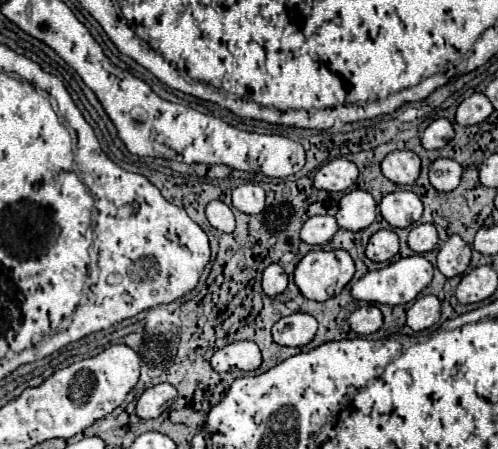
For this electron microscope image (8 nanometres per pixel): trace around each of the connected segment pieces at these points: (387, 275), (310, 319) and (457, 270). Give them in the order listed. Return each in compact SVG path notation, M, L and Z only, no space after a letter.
M410 256L402 258L398 262L392 262L380 270L368 272L360 280L356 280L350 288L350 294L356 300L364 302L378 302L378 304L388 304L388 306L398 306L398 304L408 304L412 302L432 280L432 264L424 256Z
M296 312L280 318L272 328L272 336L280 346L304 346L314 338L316 328L318 324L314 316Z
M450 236L438 252L438 270L446 278L454 278L466 272L470 264L470 246L460 236Z

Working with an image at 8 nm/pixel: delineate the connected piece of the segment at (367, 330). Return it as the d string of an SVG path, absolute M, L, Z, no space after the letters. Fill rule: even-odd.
M372 304L370 306L362 306L362 308L358 308L358 310L354 310L350 314L348 324L356 334L368 336L368 334L376 332L382 326L382 312Z

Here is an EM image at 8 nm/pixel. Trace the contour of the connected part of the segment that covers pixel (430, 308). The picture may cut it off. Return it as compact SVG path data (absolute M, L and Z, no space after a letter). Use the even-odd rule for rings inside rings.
M432 294L420 296L406 312L408 316L408 326L418 330L430 328L438 318L440 318L440 300Z

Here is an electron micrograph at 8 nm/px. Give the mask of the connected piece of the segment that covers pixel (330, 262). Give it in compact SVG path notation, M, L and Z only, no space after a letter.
M310 250L294 270L294 282L308 300L328 300L342 292L354 276L354 262L346 250Z

